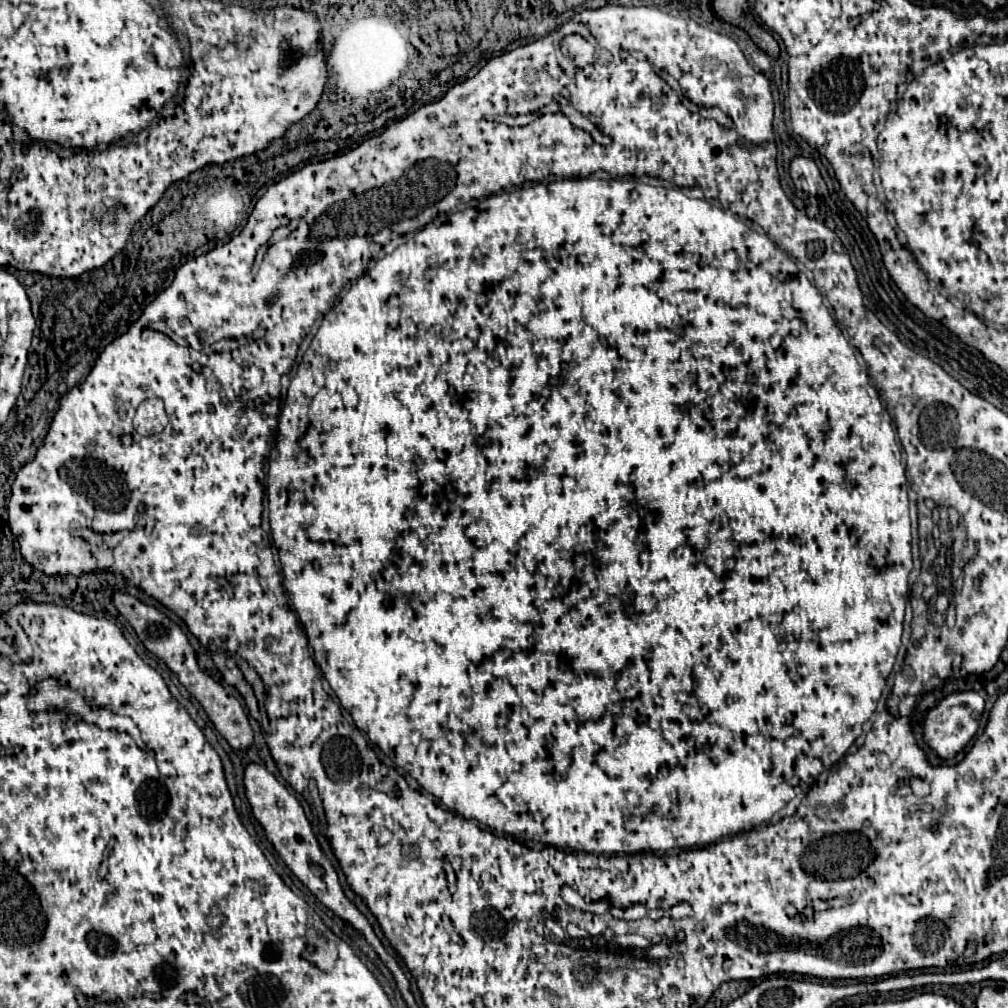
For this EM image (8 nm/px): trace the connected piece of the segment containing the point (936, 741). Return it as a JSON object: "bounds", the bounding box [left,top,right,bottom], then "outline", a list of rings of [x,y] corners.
{"bounds":[923,691,985,759],"outline":[[[963,691],[963,693],[953,693],[949,697],[945,697],[925,717],[925,729],[923,729],[925,741],[939,757],[943,757],[943,759],[955,757],[957,751],[961,751],[971,741],[971,737],[977,733],[983,709],[985,709],[985,699],[977,691]]]}

